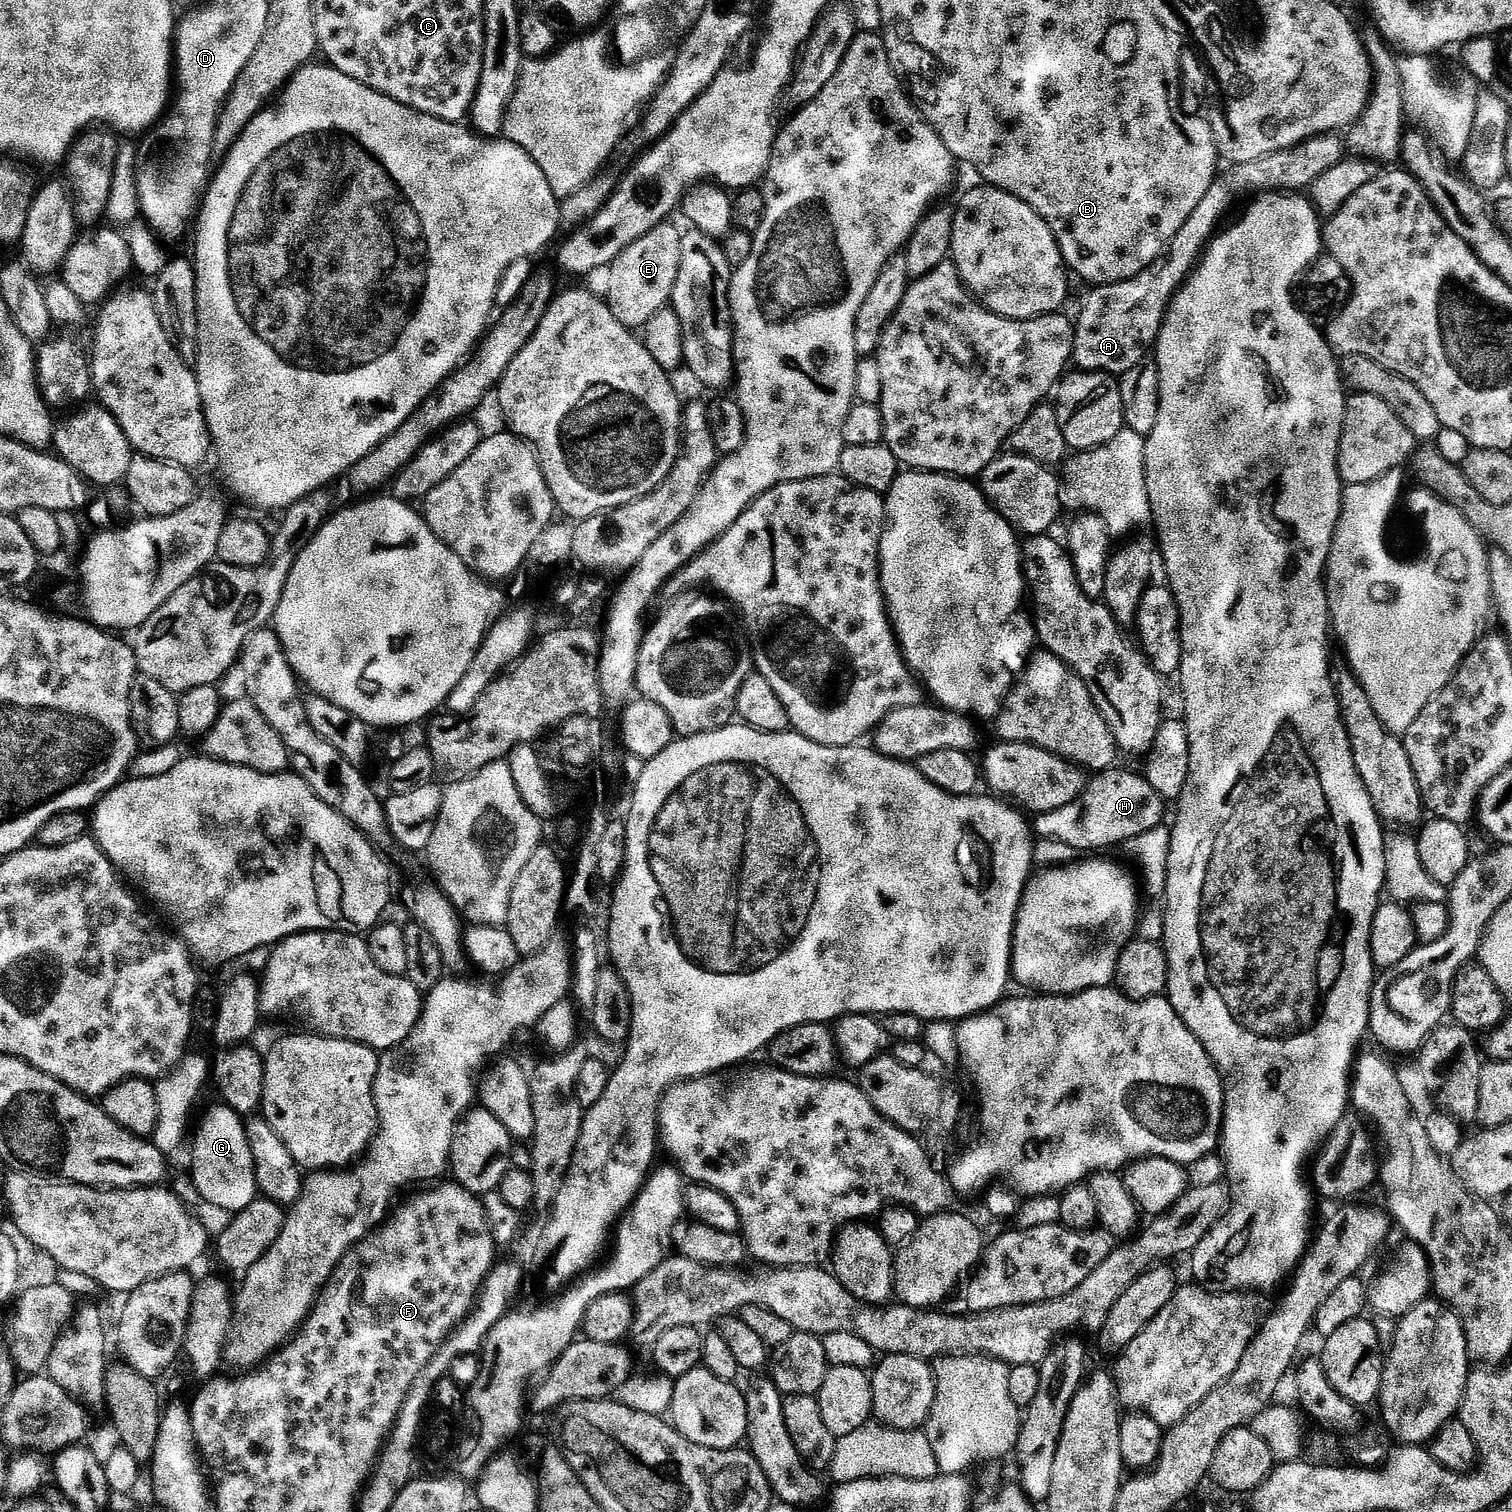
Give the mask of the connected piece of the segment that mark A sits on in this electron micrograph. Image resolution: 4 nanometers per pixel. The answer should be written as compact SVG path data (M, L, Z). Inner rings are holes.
M1202 198L1202 202L1198 202L1198 210L1190 214L1188 224L1182 226L1182 230L1178 230L1172 240L1171 247L1176 248L1176 253L1167 257L1169 268L1153 266L1129 280L1119 280L1117 284L1101 284L1091 289L1092 293L1085 298L1080 308L1080 317L1074 320L1072 360L1077 369L1123 374L1145 363L1147 356L1144 355L1147 352L1149 355L1150 349L1157 343L1164 314L1182 283L1180 272L1188 274L1193 271L1206 245L1213 239L1212 227L1220 219L1225 219L1225 216L1224 200Z

